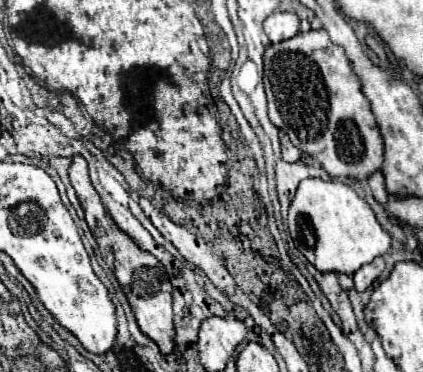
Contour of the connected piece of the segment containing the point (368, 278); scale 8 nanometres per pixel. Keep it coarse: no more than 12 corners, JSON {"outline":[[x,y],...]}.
{"outline":[[376,258],[354,272],[354,288],[364,292],[382,274],[384,260]]}

